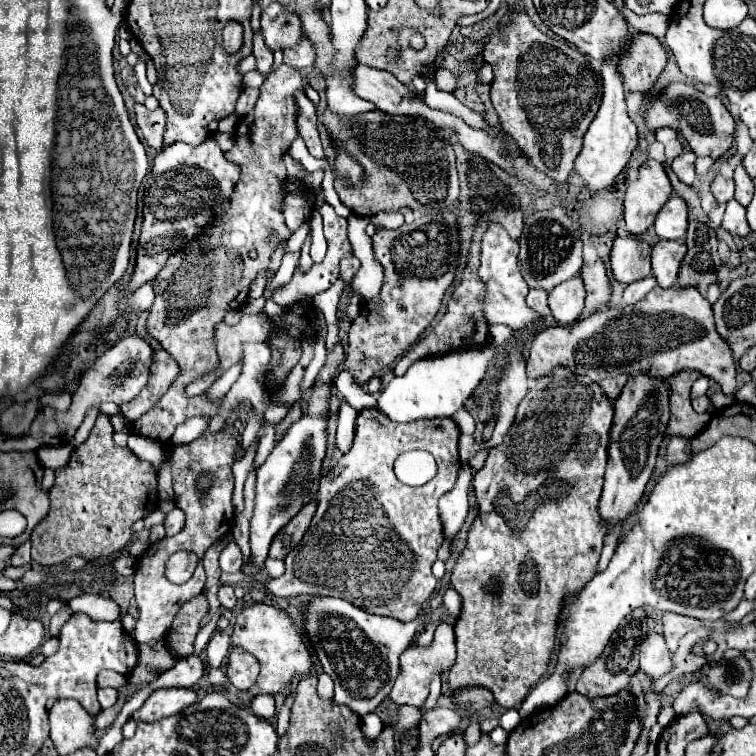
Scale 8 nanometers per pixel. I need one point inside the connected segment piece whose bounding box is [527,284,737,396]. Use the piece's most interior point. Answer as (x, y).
(669, 330)

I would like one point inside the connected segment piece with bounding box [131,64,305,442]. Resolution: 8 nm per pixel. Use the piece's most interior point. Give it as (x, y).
(192, 293)

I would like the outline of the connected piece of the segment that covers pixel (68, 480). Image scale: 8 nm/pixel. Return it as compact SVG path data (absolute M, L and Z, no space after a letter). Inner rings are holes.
M99 414L89 438L71 452L69 464L57 470L55 484L49 492L51 510L31 532L31 558L35 562L63 562L71 556L81 556L87 562L101 556L115 556L133 538L133 524L157 508L157 472L151 464L139 460L129 448L119 448L113 442L113 426L105 414Z

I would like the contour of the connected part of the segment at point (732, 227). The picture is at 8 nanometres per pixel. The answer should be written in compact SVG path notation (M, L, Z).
M731 200L727 204L727 210L725 210L725 218L721 222L721 226L729 232L729 234L735 234L735 236L747 236L751 230L747 226L747 220L745 220L745 208Z

